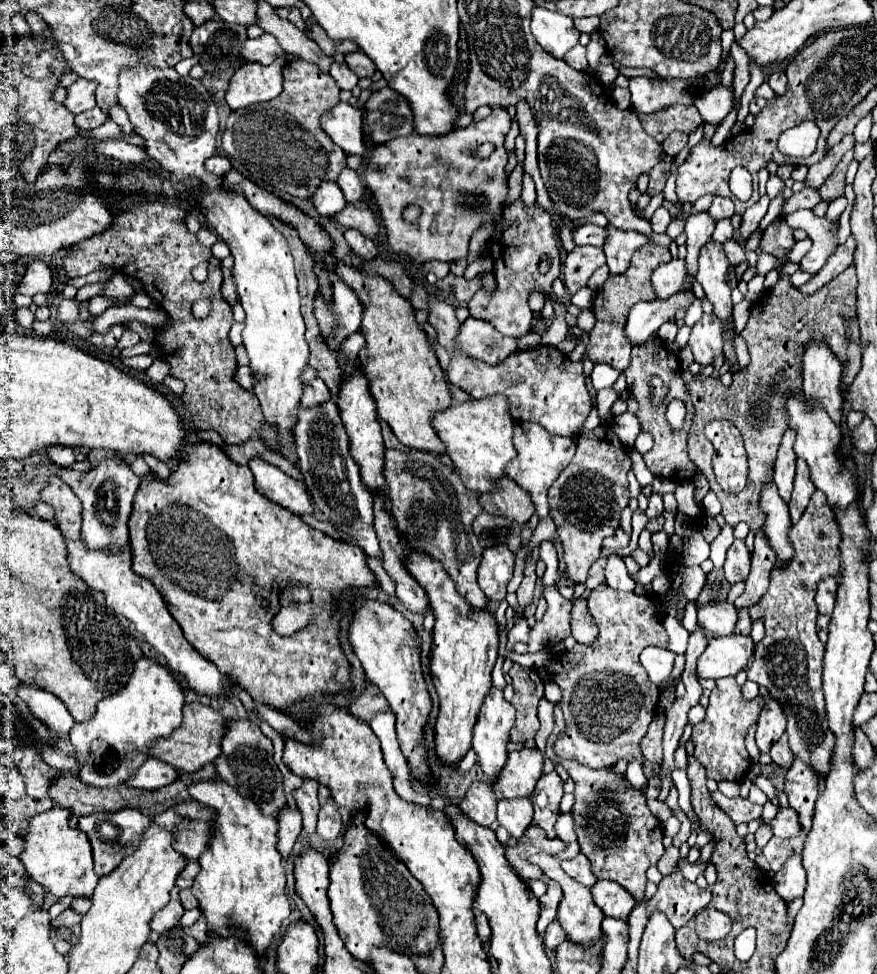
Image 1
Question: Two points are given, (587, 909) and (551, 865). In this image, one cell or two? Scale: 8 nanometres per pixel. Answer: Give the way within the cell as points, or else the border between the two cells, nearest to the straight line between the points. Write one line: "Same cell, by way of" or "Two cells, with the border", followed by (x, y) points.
Same cell, by way of (570, 889)

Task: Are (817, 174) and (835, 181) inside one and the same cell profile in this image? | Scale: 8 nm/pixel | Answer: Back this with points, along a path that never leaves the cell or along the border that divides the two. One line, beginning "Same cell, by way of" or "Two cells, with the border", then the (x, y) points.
Two cells, with the border (819, 188), (836, 170), (842, 157), (849, 150), (854, 150)

